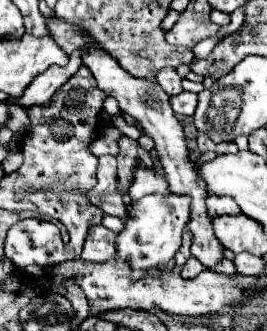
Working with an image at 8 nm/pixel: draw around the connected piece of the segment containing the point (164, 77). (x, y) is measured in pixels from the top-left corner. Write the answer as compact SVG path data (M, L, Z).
M164 68L156 74L156 82L160 84L160 88L168 94L168 96L174 96L174 94L180 94L182 92L182 78L178 76L178 72L174 68Z

